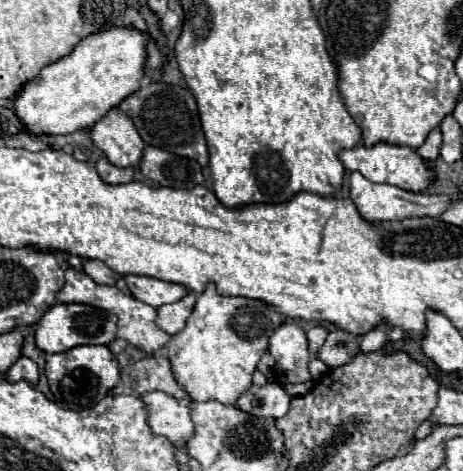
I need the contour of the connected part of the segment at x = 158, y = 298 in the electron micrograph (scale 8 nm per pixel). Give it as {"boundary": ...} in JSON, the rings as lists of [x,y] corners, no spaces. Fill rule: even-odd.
{"boundary":[[[126,274],[124,276],[130,292],[134,298],[158,308],[162,304],[170,304],[170,302],[178,302],[188,290],[182,284],[172,284],[172,282],[164,282],[164,280],[154,280],[150,276],[134,276],[134,274]]]}

